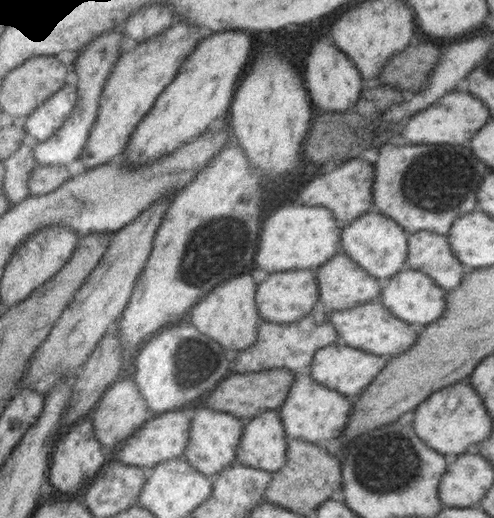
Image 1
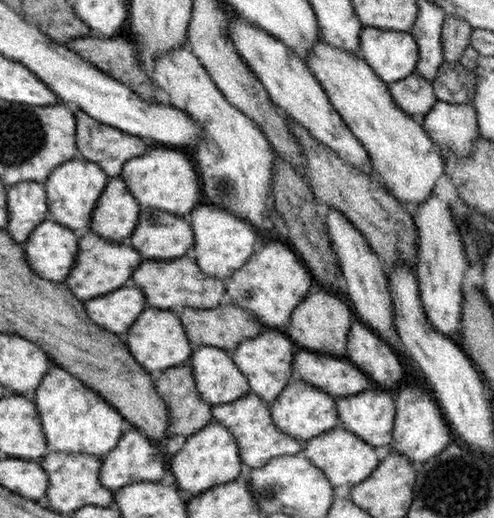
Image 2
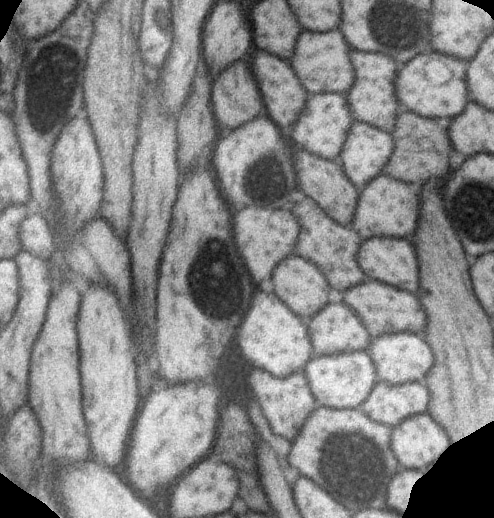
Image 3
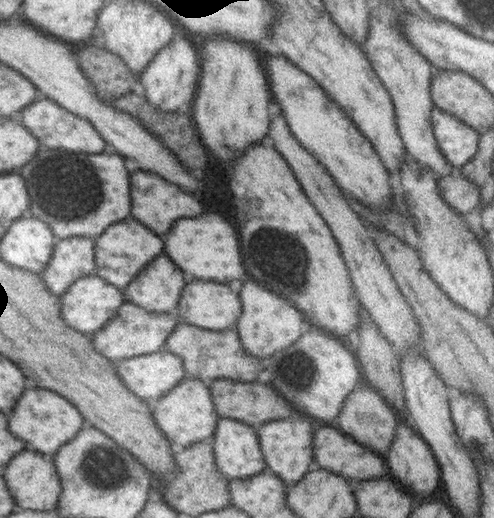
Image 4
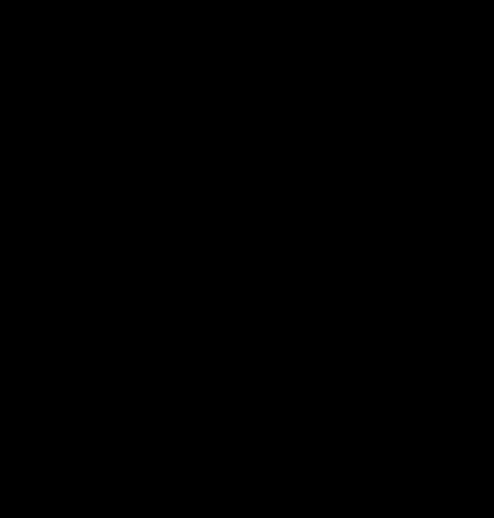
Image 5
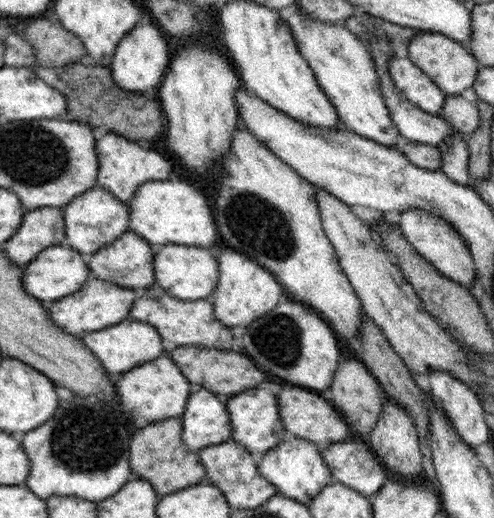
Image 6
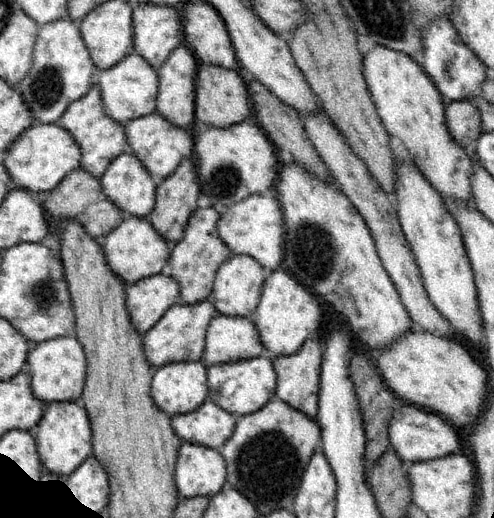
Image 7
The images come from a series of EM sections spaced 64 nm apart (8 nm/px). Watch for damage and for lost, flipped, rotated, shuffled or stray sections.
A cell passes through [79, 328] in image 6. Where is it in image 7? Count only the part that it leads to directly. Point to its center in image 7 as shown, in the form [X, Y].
[178, 334]

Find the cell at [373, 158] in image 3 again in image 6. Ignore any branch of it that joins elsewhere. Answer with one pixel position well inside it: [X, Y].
[207, 421]

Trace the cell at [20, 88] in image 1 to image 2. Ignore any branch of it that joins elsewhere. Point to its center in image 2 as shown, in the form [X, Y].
[379, 1]

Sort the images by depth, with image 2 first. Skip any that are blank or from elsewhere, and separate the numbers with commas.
2, 7, 4, 3, 1, 6

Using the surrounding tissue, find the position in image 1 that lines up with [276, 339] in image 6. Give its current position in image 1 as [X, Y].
[197, 364]

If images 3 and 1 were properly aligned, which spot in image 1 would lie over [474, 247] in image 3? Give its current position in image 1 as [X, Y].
[401, 429]

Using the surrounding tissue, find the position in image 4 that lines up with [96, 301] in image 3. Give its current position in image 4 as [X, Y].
[368, 177]

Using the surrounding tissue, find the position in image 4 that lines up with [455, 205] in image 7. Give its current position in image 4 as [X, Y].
[390, 156]

